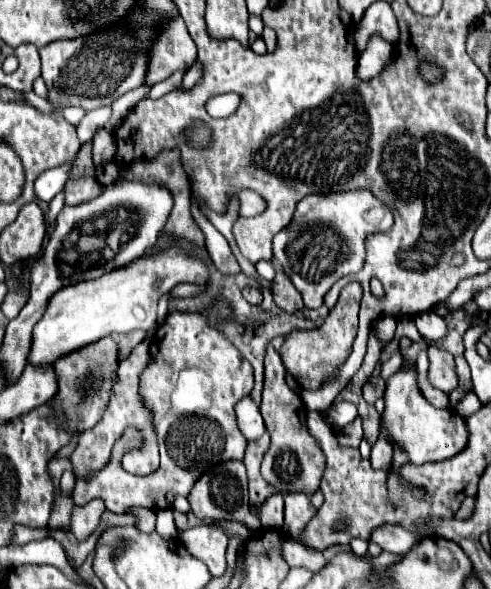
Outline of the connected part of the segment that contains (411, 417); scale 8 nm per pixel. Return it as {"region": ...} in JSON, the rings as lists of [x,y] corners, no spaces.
{"region":[[[399,371],[387,381],[385,409],[381,415],[381,429],[387,433],[387,441],[393,449],[407,453],[409,463],[427,463],[437,459],[449,459],[461,451],[467,443],[467,427],[463,417],[455,411],[435,409],[419,391],[413,371]]]}

